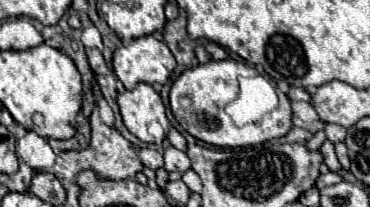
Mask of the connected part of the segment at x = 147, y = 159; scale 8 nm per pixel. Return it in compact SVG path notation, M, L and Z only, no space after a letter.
M143 148L139 150L139 158L145 166L149 166L151 170L157 170L163 166L163 156L157 152L157 150L151 150L151 148Z

